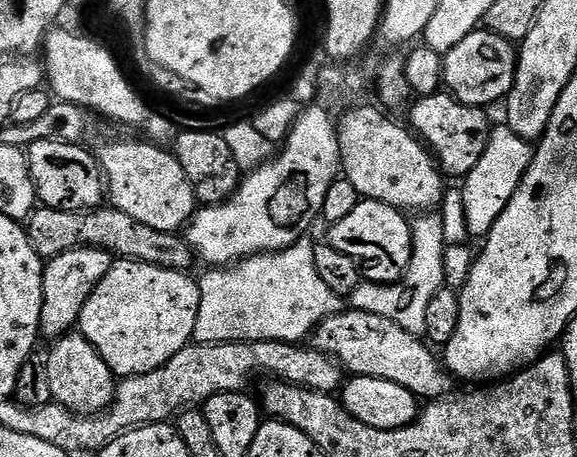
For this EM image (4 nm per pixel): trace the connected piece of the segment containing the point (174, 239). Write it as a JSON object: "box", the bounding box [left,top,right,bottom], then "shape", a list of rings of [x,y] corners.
{"box":[24,207,196,271],"shape":[[[38,207],[30,214],[24,228],[30,237],[32,247],[44,259],[90,245],[93,249],[102,249],[124,261],[143,261],[165,269],[186,271],[191,268],[189,265],[195,264],[196,261],[194,250],[178,233],[161,233],[156,231],[156,227],[148,227],[148,223],[140,223],[140,219],[132,219],[132,215],[124,215],[124,211],[113,207],[80,211]]]}

